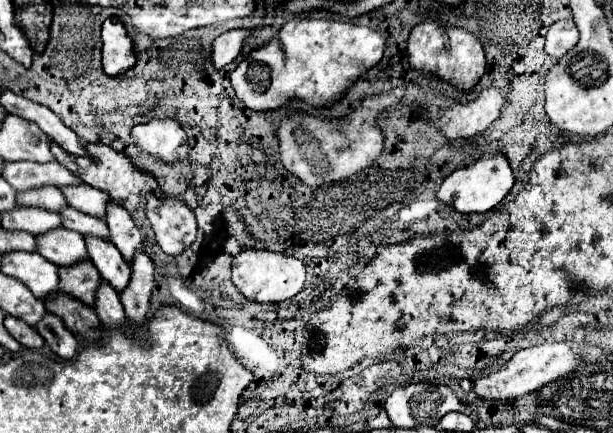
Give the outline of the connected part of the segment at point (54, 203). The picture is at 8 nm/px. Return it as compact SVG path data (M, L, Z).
M39 188L39 192L19 192L17 196L19 196L19 206L41 208L55 214L59 214L69 206L67 198L57 188Z

